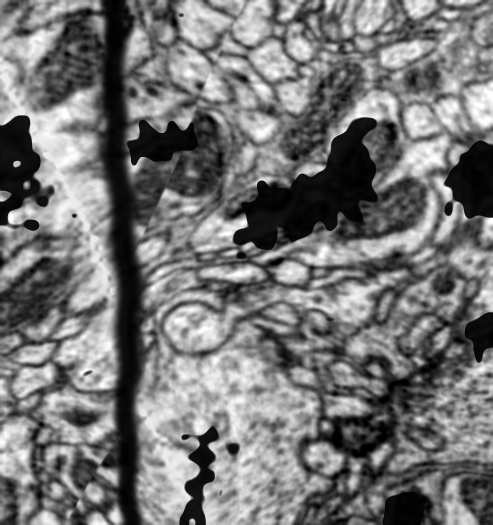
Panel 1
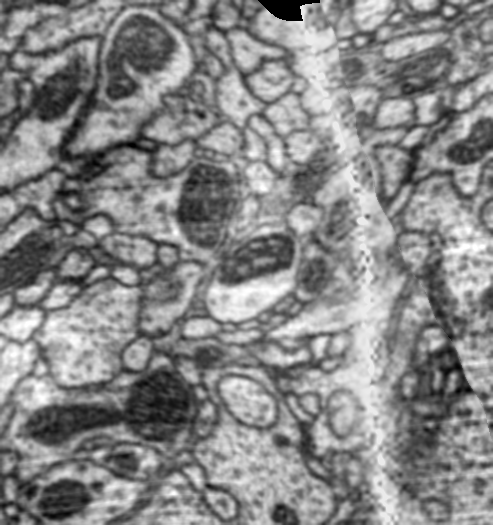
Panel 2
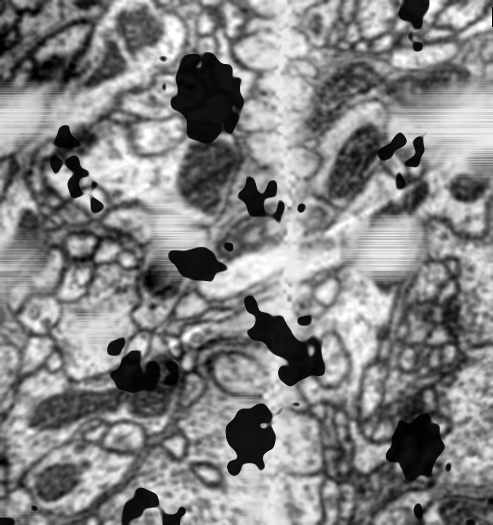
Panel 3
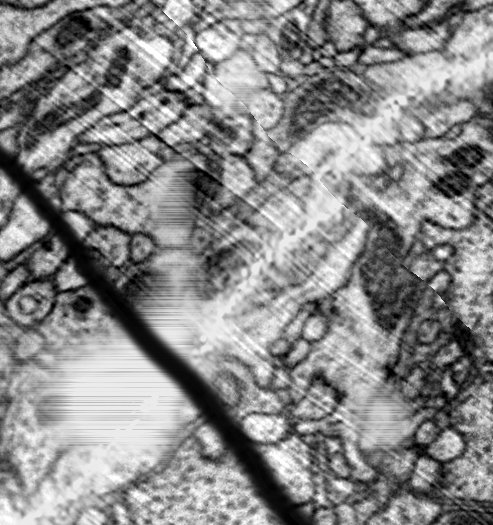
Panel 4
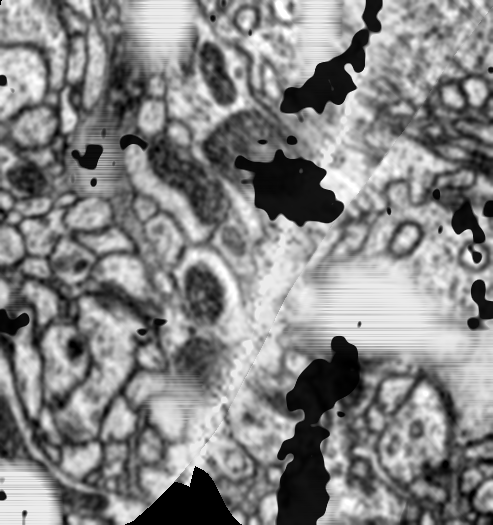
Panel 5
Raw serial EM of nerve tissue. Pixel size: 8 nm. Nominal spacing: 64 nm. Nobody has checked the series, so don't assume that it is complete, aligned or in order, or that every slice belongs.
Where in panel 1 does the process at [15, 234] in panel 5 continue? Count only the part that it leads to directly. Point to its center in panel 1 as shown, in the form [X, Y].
[256, 25]

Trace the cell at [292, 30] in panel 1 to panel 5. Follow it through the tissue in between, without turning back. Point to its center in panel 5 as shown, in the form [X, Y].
[32, 206]

